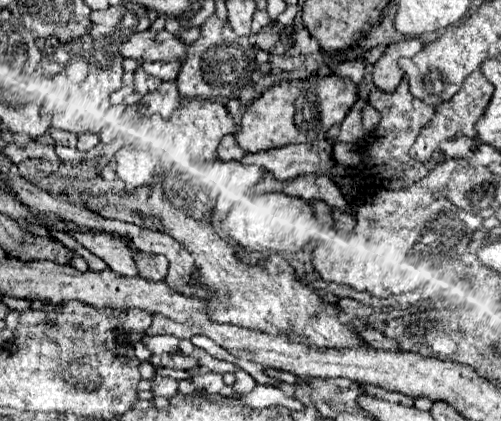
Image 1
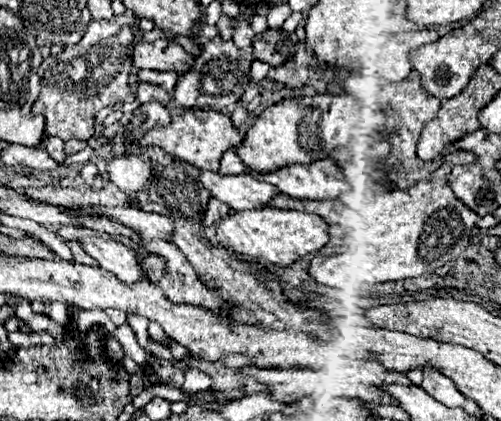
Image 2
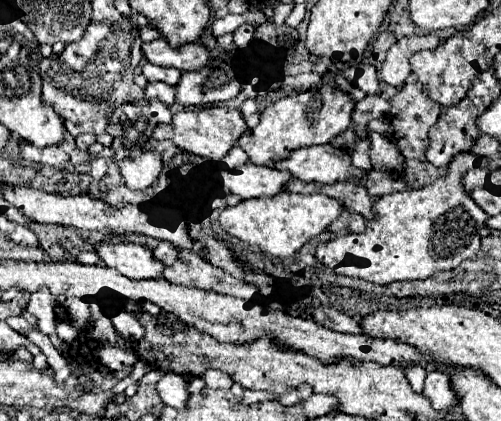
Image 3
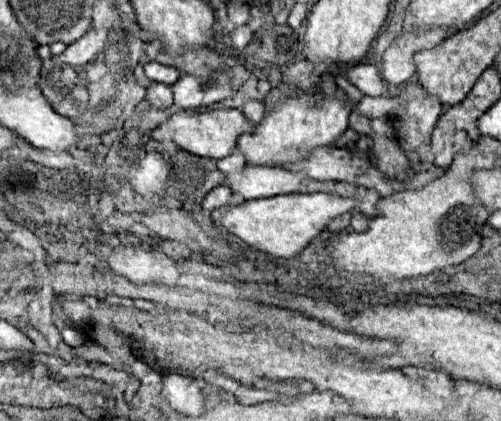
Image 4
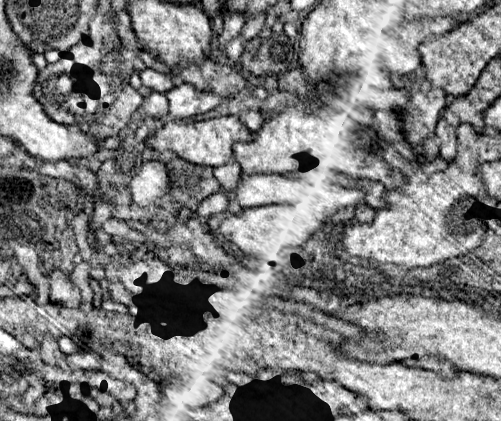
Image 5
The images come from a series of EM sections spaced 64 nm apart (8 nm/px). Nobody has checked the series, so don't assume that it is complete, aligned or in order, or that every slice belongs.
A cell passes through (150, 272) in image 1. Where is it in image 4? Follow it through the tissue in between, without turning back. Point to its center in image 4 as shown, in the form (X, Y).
(175, 251)

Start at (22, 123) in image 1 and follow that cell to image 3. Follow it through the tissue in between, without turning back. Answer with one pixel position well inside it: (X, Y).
(5, 55)

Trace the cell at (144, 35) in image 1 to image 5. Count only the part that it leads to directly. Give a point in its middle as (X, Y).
(213, 77)

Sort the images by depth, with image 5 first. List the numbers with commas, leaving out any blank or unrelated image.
5, 4, 3, 2, 1

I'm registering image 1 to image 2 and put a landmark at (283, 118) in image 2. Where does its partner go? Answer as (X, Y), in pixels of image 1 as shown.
(280, 103)

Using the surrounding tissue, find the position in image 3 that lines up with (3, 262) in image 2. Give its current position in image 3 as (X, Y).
(5, 264)

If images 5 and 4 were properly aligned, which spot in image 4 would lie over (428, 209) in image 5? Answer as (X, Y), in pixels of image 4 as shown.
(424, 217)

